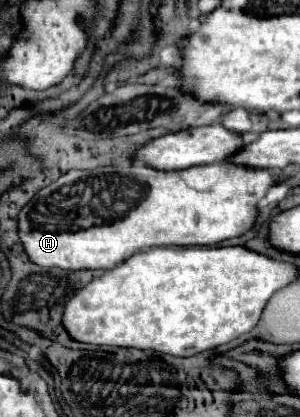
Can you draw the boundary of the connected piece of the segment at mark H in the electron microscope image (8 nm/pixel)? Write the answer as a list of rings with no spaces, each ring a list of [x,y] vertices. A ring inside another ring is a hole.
[[[228,161],[176,171],[158,171],[144,165],[132,165],[126,169],[98,167],[92,171],[68,171],[58,181],[40,189],[20,211],[20,239],[30,261],[42,267],[60,267],[68,271],[112,269],[130,255],[152,247],[216,245],[224,239],[248,233],[258,217],[258,199],[278,183],[282,183],[282,177],[272,175],[270,171]]]

